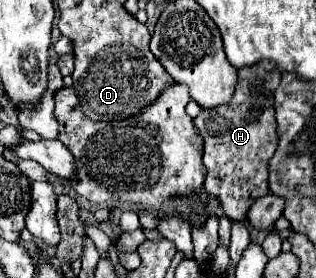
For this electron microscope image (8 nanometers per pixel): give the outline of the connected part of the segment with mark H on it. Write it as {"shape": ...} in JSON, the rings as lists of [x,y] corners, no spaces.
{"shape":[[[262,61],[248,69],[240,69],[236,93],[228,101],[228,105],[224,103],[216,109],[202,111],[194,119],[194,125],[204,139],[204,167],[208,169],[208,177],[204,183],[206,193],[220,203],[224,215],[230,217],[232,221],[244,221],[250,205],[258,197],[264,197],[268,193],[268,161],[278,145],[276,119],[274,119],[274,89],[278,87],[278,83],[280,83],[280,73],[276,73],[276,67],[268,61]]]}

